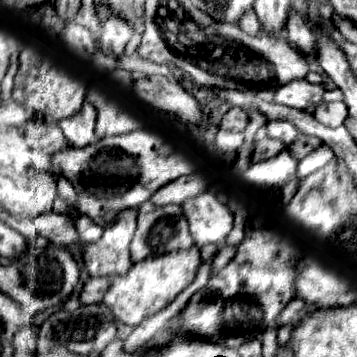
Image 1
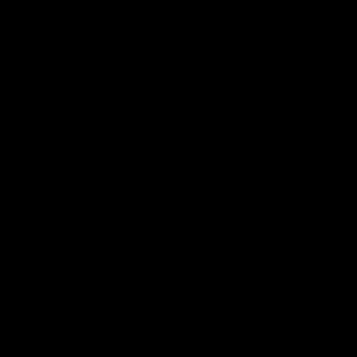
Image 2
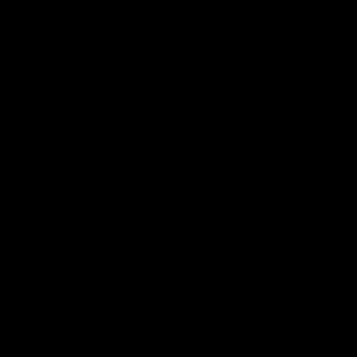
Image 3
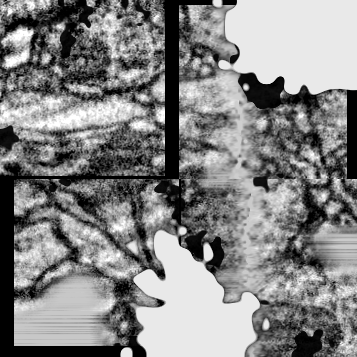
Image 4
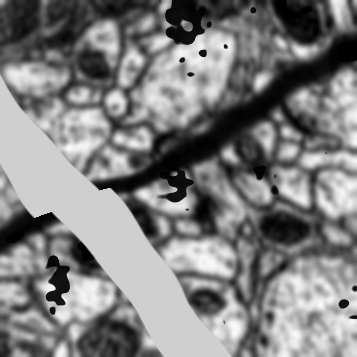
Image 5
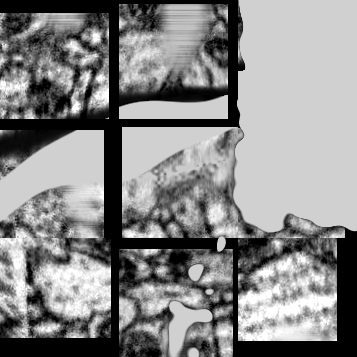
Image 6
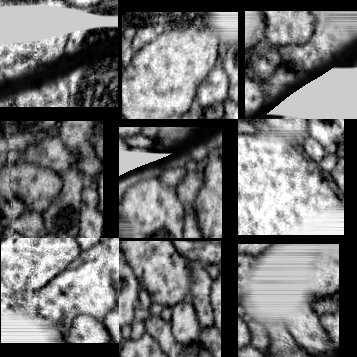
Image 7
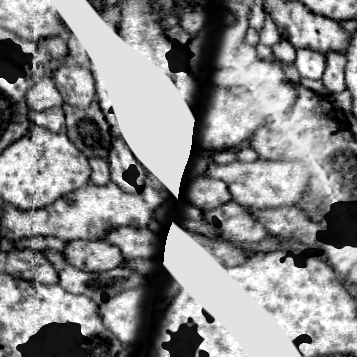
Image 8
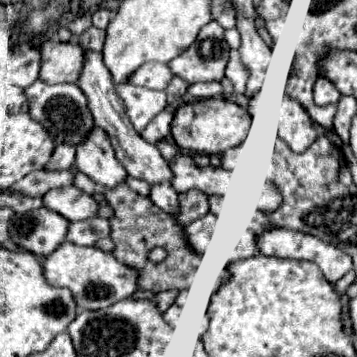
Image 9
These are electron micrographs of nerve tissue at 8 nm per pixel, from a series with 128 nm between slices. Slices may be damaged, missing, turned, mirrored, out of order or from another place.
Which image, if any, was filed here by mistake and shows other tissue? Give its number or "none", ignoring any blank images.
4

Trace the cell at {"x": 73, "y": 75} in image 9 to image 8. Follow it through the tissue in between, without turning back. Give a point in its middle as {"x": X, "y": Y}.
{"x": 76, "y": 86}

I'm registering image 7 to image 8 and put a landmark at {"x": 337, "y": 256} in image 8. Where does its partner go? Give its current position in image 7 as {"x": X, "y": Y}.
{"x": 299, "y": 137}

